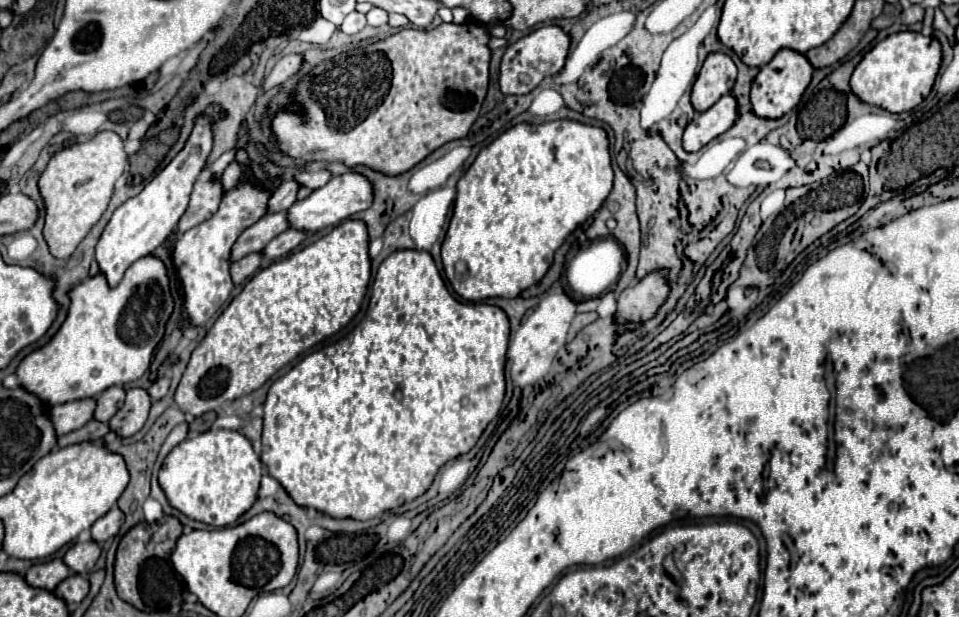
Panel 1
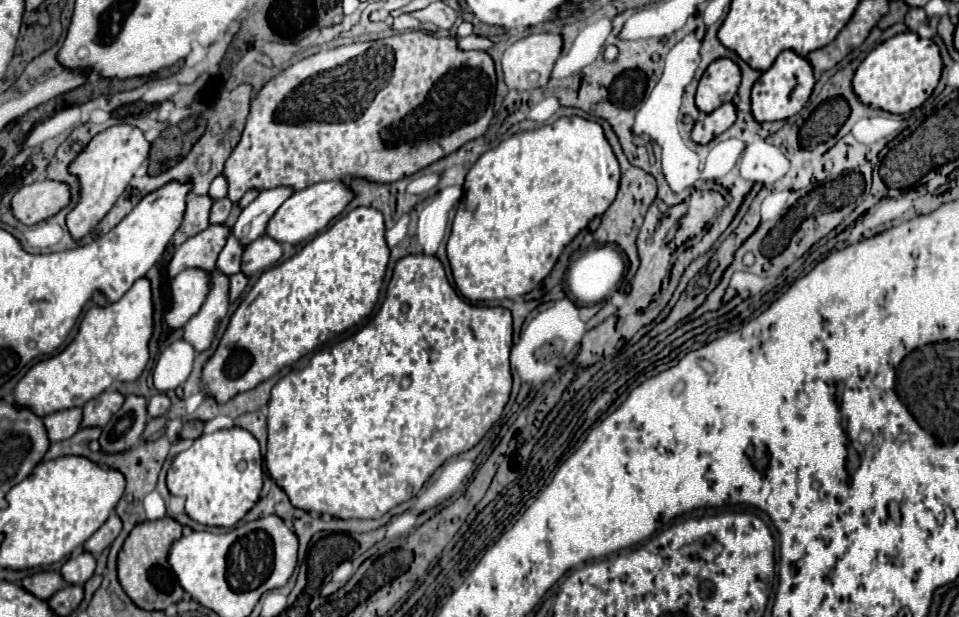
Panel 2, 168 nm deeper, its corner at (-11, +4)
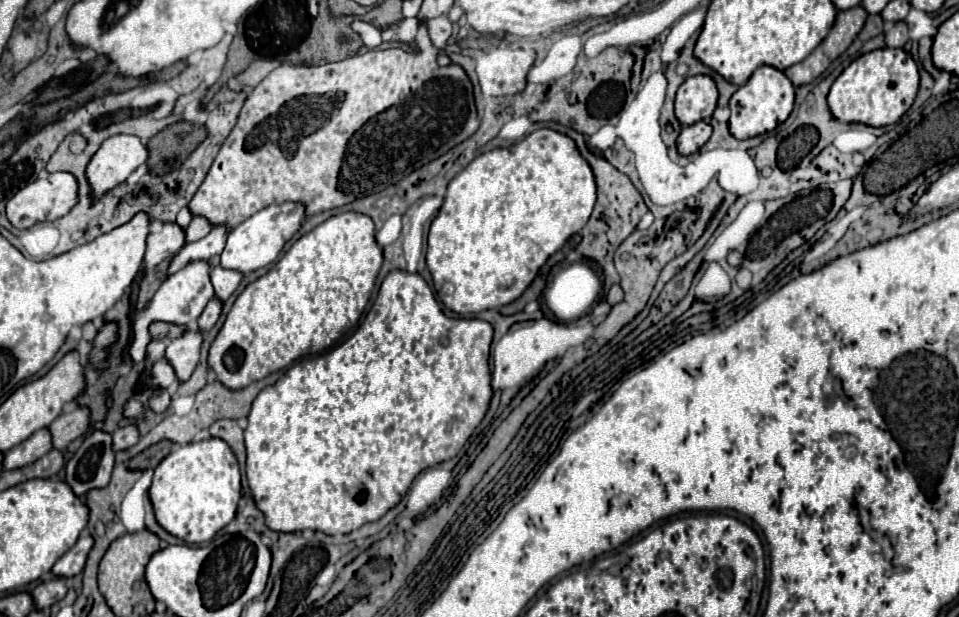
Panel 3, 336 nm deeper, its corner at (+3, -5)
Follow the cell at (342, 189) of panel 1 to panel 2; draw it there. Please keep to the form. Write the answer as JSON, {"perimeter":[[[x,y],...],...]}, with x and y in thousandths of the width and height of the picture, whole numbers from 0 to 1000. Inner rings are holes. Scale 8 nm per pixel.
{"perimeter":[[[336,293],[336,297],[330,297],[325,303],[319,303],[317,310],[309,310],[302,323],[298,323],[296,332],[282,355],[277,378],[284,387],[292,391],[292,394],[302,394],[302,397],[315,394],[319,387],[327,384],[330,378],[338,374],[342,368],[342,361],[348,352],[352,352],[367,323],[369,323],[369,313],[359,293]]]}

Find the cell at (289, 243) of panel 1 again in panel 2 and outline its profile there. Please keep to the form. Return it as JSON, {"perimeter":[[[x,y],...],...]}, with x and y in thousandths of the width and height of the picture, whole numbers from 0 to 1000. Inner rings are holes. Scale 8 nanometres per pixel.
{"perimeter":[[[273,381],[267,391],[263,391],[252,413],[252,439],[263,449],[269,439],[279,436],[294,417],[294,394],[288,394],[288,387]]]}

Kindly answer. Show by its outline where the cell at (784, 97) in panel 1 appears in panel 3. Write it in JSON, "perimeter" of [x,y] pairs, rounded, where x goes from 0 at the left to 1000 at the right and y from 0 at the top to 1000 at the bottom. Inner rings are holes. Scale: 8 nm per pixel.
{"perimeter":[[[792,107],[782,130],[772,139],[765,156],[761,159],[761,214],[770,224],[770,227],[778,227],[784,220],[792,220],[797,214],[805,214],[811,201],[815,201],[828,172],[828,139],[824,136],[824,130],[820,126],[818,117],[805,110],[805,107]]]}

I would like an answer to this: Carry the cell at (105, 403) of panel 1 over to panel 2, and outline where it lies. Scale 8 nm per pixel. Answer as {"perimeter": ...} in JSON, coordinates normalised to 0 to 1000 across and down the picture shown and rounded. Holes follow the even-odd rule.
{"perimeter":[[[121,630],[108,634],[100,647],[94,647],[88,656],[86,692],[108,692],[117,679],[117,673],[127,660],[127,653],[129,653],[129,640]]]}

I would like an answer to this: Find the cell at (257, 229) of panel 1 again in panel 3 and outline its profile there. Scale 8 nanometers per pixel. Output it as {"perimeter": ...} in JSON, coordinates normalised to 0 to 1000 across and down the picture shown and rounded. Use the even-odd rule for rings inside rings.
{"perimeter":[[[211,421],[211,425],[200,425],[196,428],[194,434],[190,434],[188,441],[175,447],[169,464],[165,467],[165,473],[161,476],[161,483],[154,489],[154,496],[142,512],[140,525],[138,525],[138,558],[133,564],[133,574],[138,580],[146,577],[144,583],[148,587],[150,580],[150,564],[154,561],[156,554],[156,541],[154,541],[154,528],[161,522],[161,519],[171,519],[171,522],[181,522],[181,525],[198,525],[202,528],[206,512],[211,509],[211,502],[215,499],[217,486],[223,480],[223,470],[221,470],[221,460],[219,460],[219,438],[217,438],[217,428]]]}

